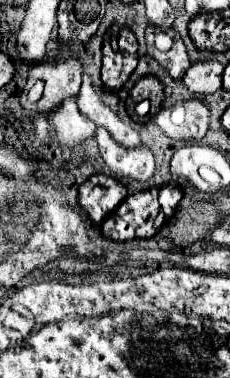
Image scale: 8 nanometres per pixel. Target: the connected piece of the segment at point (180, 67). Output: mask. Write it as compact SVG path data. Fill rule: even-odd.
M148 26L148 28L146 28L148 54L150 54L154 60L158 60L158 64L164 66L174 80L182 80L184 72L190 68L190 58L188 58L186 46L184 46L182 38L174 32L174 44L172 44L172 48L170 48L168 52L156 50L156 46L154 46L154 34L156 34L158 30L160 30L158 26Z

